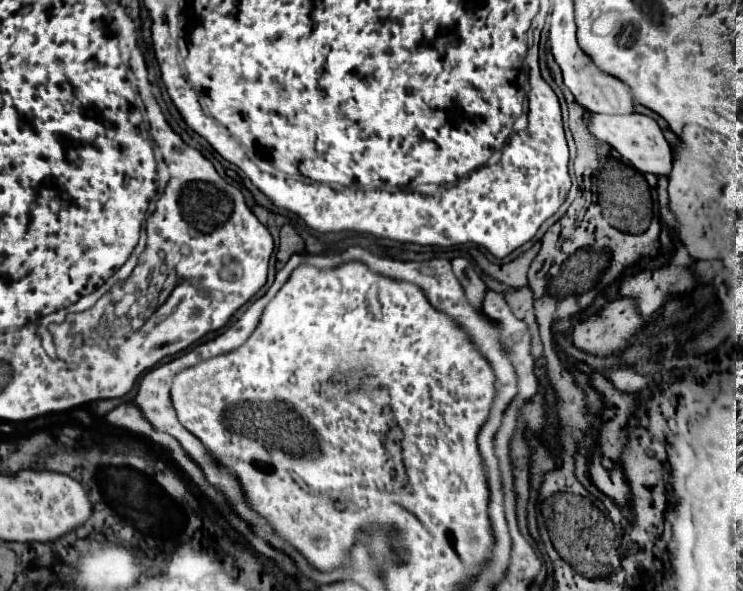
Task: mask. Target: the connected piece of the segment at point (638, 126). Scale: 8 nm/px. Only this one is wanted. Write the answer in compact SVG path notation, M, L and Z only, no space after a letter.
M593 113L588 117L589 133L597 141L605 142L618 150L622 155L622 161L628 165L634 165L640 173L654 173L654 175L670 175L672 171L672 151L668 141L664 139L662 129L658 123L640 113L632 115L610 115L605 117L603 114Z

